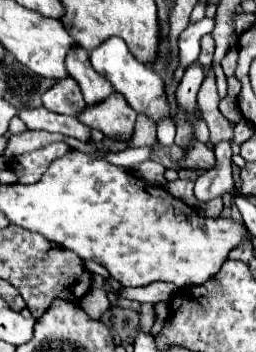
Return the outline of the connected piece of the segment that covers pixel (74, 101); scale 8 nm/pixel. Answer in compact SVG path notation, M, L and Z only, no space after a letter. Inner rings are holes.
M73 78L61 80L51 90L47 90L43 94L43 106L51 112L69 116L77 116L79 112L83 112L83 108L87 108L81 90Z

